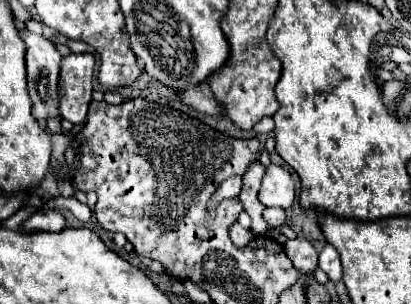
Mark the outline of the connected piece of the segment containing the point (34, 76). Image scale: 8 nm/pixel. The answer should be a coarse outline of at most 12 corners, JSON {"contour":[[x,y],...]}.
{"contour":[[23,30],[33,116],[57,114],[61,54]]}

